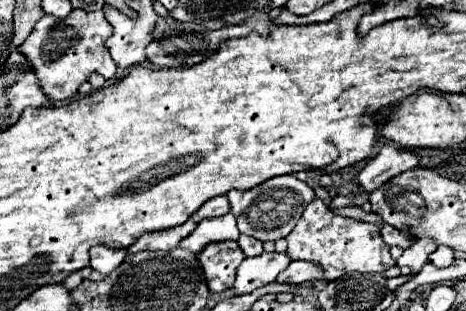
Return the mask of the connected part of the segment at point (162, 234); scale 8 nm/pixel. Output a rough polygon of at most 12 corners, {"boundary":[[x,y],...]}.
{"boundary":[[187,222],[143,234],[129,250],[173,250],[197,228]]}

